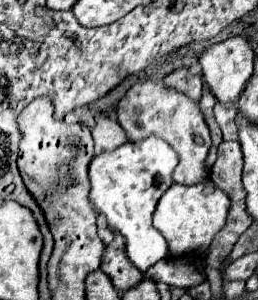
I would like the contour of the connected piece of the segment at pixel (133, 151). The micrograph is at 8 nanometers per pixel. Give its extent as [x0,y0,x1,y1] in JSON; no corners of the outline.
[89,135,179,273]

